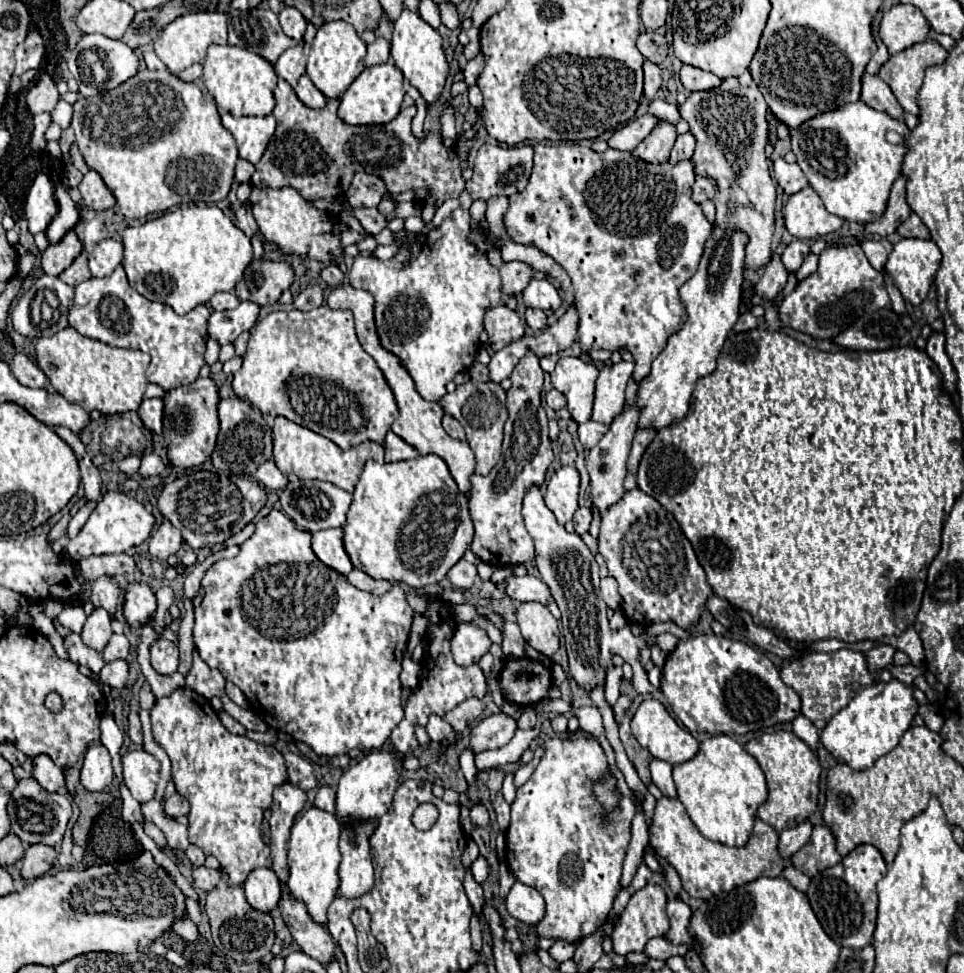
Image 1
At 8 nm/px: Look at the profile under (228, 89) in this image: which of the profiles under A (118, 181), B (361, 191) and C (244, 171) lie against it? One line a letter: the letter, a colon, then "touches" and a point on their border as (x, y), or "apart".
A: touches (215, 103)
B: apart
C: apart

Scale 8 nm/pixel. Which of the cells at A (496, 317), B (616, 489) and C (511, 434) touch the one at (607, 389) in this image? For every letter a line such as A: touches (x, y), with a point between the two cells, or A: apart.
A: apart
B: touches (616, 415)
C: apart

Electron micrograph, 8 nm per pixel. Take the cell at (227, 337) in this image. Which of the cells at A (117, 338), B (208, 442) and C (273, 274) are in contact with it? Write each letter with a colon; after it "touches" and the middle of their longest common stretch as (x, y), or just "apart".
A: touches (206, 323)
B: apart
C: touches (252, 301)

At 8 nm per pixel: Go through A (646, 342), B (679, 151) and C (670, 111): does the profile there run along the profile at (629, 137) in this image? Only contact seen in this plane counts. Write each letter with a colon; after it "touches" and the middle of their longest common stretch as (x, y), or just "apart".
A: touches (620, 149)
B: apart
C: touches (654, 116)

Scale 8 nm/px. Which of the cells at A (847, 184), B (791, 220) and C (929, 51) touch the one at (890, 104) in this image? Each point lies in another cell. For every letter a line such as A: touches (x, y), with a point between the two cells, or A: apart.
A: touches (880, 110)
B: apart
C: touches (891, 91)

